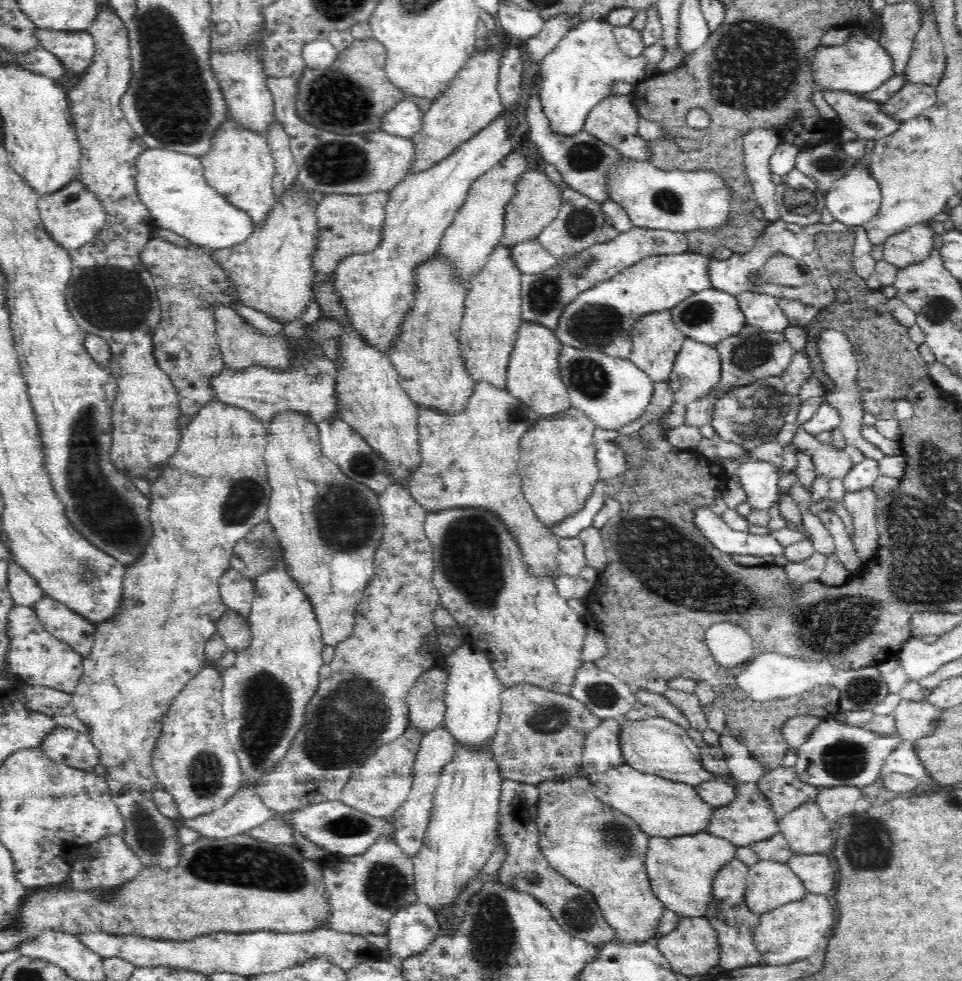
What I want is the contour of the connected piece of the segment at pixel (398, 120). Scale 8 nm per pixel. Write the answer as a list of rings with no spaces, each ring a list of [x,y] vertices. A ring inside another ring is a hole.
[[[404,98],[384,113],[380,130],[392,136],[411,139],[420,130],[423,114],[414,100]]]

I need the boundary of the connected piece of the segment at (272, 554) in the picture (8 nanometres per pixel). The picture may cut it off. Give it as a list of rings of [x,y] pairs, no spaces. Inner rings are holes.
[[[270,521],[252,528],[249,534],[235,544],[231,567],[251,579],[266,574],[283,560],[283,548],[276,529]]]

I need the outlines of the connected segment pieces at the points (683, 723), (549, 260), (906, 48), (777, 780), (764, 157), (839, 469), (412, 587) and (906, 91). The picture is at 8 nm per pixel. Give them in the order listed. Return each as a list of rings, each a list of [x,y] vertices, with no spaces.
[[[640,689],[635,692],[635,695],[636,700],[654,708],[658,717],[673,721],[674,724],[680,725],[680,728],[686,729],[688,735],[694,740],[694,744],[697,746],[704,740],[702,732],[692,728],[689,724],[688,716],[684,715],[682,709],[672,704],[672,701],[666,695],[656,694],[655,692],[650,692],[648,689]]]
[[[536,239],[515,244],[509,250],[510,259],[516,265],[521,274],[537,274],[556,265],[556,259],[552,258]]]
[[[911,1],[886,6],[882,11],[877,41],[892,58],[893,76],[900,76],[907,68],[919,27],[920,13]]]
[[[788,766],[774,768],[758,782],[760,790],[771,800],[771,806],[780,821],[806,802],[815,802],[821,791],[819,787],[806,785],[796,777],[796,772]]]
[[[751,128],[743,136],[743,155],[748,177],[758,204],[764,209],[765,221],[780,220],[775,184],[771,180],[769,160],[776,147],[784,141],[776,129]]]
[[[802,425],[798,426],[798,432],[791,443],[811,458],[817,477],[828,475],[831,479],[842,479],[855,465],[847,452],[838,450],[829,443],[819,443],[803,429]]]
[[[391,484],[387,486],[378,496],[378,502],[382,511],[384,511],[384,539],[376,554],[374,556],[374,566],[375,572],[372,582],[368,584],[364,592],[364,598],[358,603],[356,609],[356,624],[354,627],[354,632],[348,640],[344,640],[343,643],[338,644],[335,647],[334,658],[332,658],[332,664],[330,664],[331,672],[327,678],[322,678],[316,694],[312,696],[311,703],[307,706],[306,718],[302,730],[299,730],[299,734],[296,735],[293,745],[290,750],[288,750],[288,755],[279,763],[279,766],[274,772],[268,773],[261,780],[261,784],[256,790],[257,795],[261,798],[262,803],[276,815],[276,817],[270,818],[270,820],[264,821],[262,824],[251,828],[247,834],[258,839],[263,840],[267,843],[277,844],[277,845],[295,845],[296,839],[295,835],[298,833],[295,824],[288,817],[284,815],[292,815],[297,811],[303,810],[308,806],[313,806],[314,804],[340,801],[343,795],[344,787],[354,776],[357,769],[364,765],[364,762],[368,760],[373,753],[376,752],[376,748],[384,746],[384,744],[390,744],[394,740],[397,740],[401,734],[404,734],[406,727],[410,725],[410,707],[408,706],[407,696],[408,693],[414,688],[416,680],[420,678],[427,670],[430,668],[442,667],[443,659],[445,658],[442,648],[440,648],[440,636],[436,631],[436,624],[434,624],[434,612],[436,608],[440,606],[441,602],[439,599],[439,594],[435,584],[433,583],[433,570],[434,570],[434,559],[433,550],[430,541],[425,534],[424,523],[429,512],[425,511],[424,508],[417,503],[417,500],[409,493],[408,487],[404,488],[401,486],[396,486]]]
[[[905,84],[887,103],[883,103],[882,112],[899,124],[920,116],[937,102],[934,86],[925,84]]]

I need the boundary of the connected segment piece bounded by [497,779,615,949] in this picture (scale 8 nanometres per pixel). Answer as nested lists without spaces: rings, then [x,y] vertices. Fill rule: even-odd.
[[[503,779],[500,795],[500,820],[497,843],[502,841],[508,847],[508,856],[499,873],[502,885],[508,889],[531,896],[544,908],[547,908],[558,926],[572,936],[583,940],[597,949],[606,946],[615,938],[615,932],[609,927],[604,915],[601,915],[594,895],[582,888],[577,888],[565,880],[549,865],[539,848],[537,827],[530,824],[528,810],[539,800],[537,786]]]

